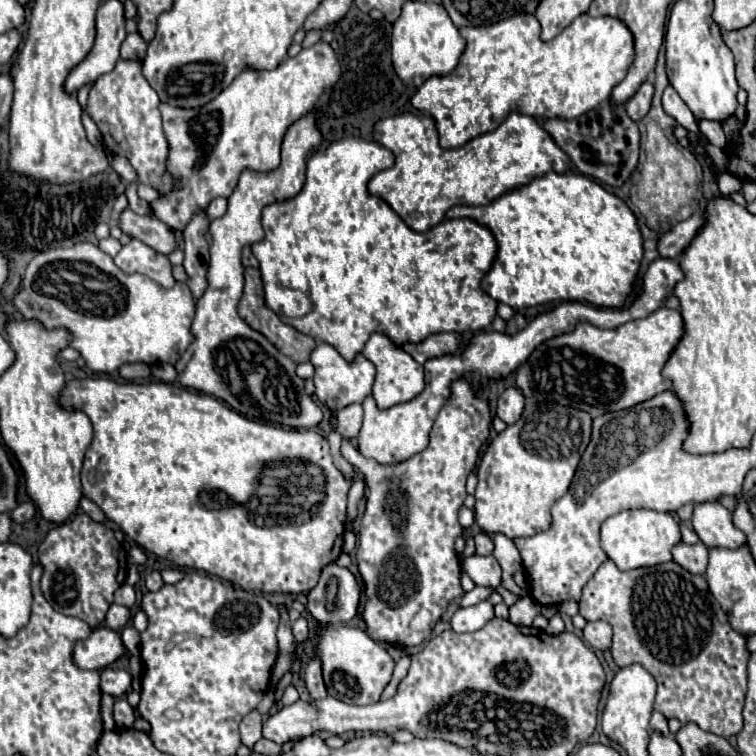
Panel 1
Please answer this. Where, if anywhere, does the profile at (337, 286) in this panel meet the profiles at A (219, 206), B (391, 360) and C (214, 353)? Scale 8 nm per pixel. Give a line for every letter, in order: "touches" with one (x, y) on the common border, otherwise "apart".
A: apart
B: touches (384, 335)
C: touches (284, 199)

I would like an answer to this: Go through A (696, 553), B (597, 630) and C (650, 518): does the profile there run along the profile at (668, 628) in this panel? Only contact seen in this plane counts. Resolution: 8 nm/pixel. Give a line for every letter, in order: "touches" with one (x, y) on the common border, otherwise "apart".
A: touches (686, 568)
B: touches (610, 627)
C: touches (637, 567)

